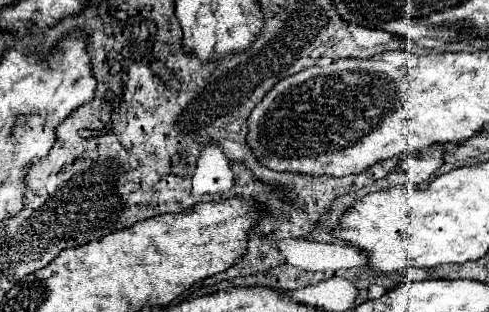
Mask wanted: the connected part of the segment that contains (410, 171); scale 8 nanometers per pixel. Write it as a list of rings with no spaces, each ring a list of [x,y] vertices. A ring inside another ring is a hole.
[[[435,145],[429,149],[423,149],[415,157],[405,157],[399,163],[399,169],[405,173],[409,185],[419,185],[429,181],[429,177],[443,165],[443,145]]]

